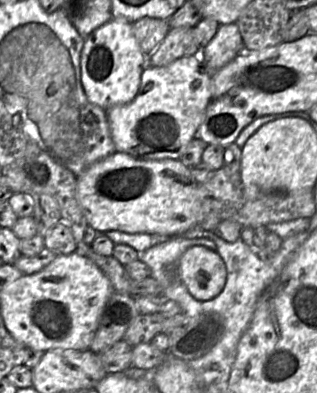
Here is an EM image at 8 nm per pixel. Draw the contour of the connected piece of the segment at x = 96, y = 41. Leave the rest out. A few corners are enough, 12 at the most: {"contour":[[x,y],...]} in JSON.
{"contour":[[125,18],[85,38],[81,83],[105,111],[137,95],[149,55]]}

